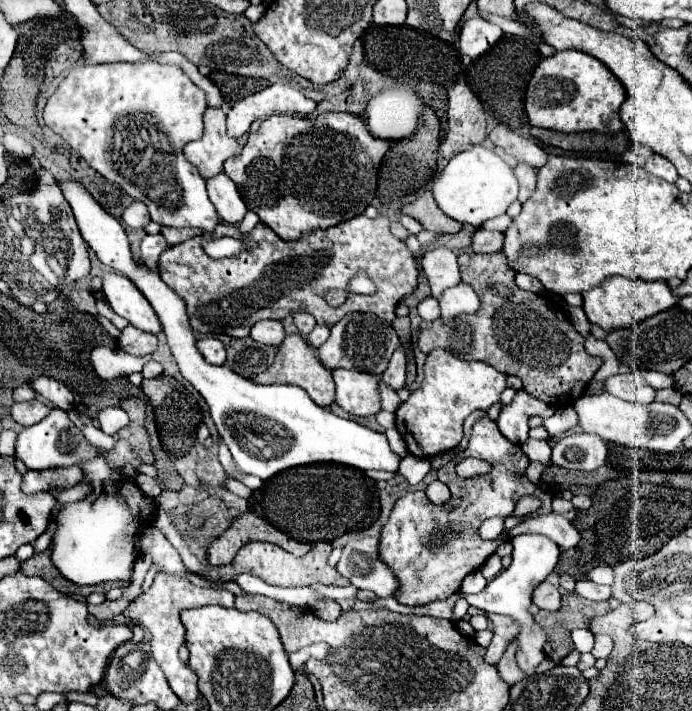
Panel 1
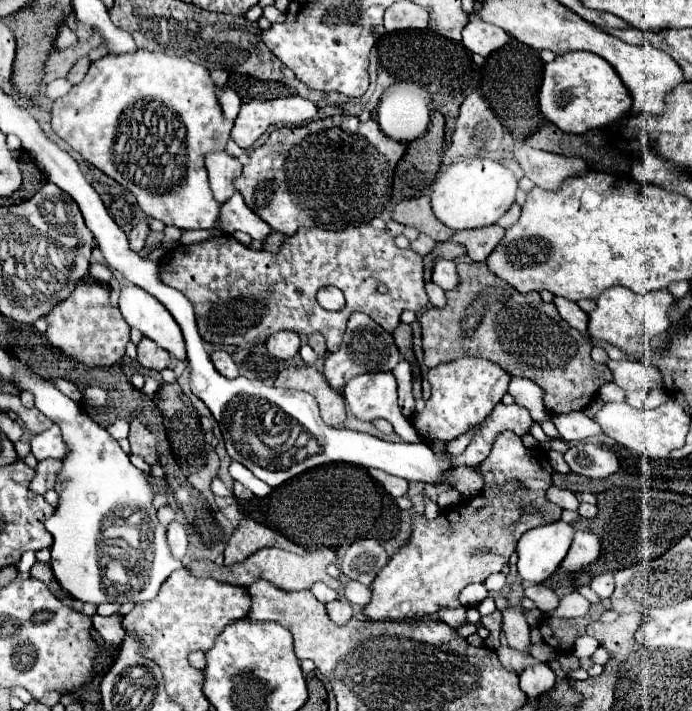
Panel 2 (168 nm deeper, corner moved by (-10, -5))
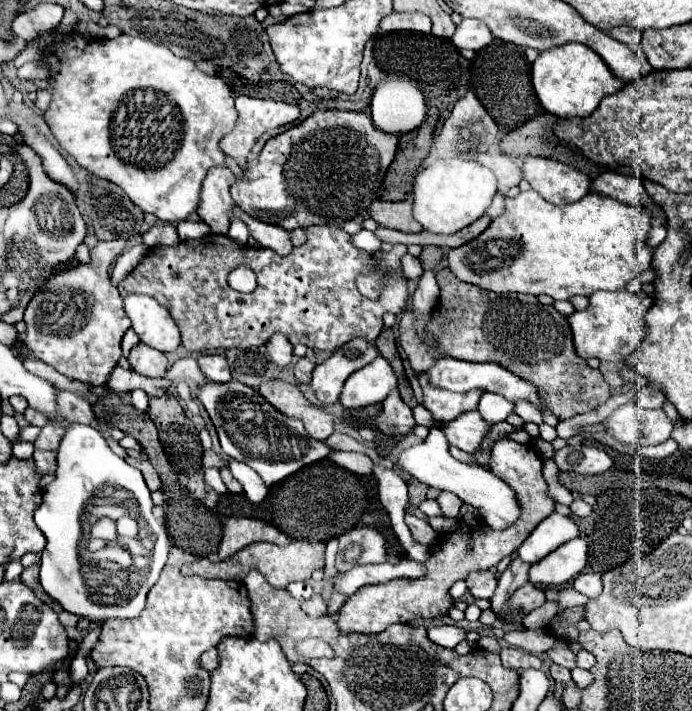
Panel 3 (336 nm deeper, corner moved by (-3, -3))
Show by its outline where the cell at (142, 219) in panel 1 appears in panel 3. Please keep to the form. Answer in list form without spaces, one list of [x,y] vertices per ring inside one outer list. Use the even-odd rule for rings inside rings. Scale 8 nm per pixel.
[[[125,239],[99,241],[91,249],[89,263],[59,269],[31,297],[23,321],[27,325],[21,343],[41,361],[69,379],[103,385],[121,357],[121,337],[131,327],[123,311],[123,299],[109,279],[109,265],[121,255]]]

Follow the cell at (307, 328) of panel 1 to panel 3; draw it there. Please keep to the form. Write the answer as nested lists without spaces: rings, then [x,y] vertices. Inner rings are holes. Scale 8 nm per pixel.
[[[301,357],[299,361],[297,361],[297,365],[295,365],[295,379],[299,381],[299,383],[311,383],[311,371],[313,371],[313,363],[307,359],[307,357]]]

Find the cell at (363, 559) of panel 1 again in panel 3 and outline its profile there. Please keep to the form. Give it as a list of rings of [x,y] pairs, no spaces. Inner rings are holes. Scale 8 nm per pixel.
[[[357,527],[339,535],[337,569],[349,571],[355,565],[385,563],[385,539],[373,527]]]

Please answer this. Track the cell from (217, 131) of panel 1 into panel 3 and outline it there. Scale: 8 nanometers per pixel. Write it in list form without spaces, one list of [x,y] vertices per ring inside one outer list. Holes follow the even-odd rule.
[[[215,167],[207,173],[201,185],[201,197],[197,215],[211,227],[211,233],[227,235],[231,207],[235,205],[231,199],[231,185],[235,175],[227,167]]]

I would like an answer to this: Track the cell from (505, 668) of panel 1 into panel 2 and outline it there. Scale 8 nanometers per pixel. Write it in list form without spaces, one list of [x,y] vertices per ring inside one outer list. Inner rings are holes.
[[[514,585],[508,599],[510,599],[510,609],[504,609],[504,625],[502,631],[508,639],[508,645],[526,653],[530,649],[530,625],[524,619],[522,613],[522,605],[520,605],[520,597],[522,597],[522,585]]]

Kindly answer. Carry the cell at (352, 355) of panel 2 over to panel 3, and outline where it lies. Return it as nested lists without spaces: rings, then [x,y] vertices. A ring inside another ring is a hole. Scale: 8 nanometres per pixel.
[[[353,339],[343,347],[335,349],[335,353],[329,359],[325,359],[313,369],[311,387],[315,391],[315,397],[323,405],[337,403],[345,379],[353,371],[371,363],[375,355],[379,355],[377,347],[373,343],[367,343],[365,339]]]

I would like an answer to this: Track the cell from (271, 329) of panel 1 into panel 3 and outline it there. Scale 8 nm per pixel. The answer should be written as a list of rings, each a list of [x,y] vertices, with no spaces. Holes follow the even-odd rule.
[[[281,333],[273,335],[269,341],[267,341],[267,353],[271,357],[271,361],[279,367],[285,367],[291,363],[291,357],[293,357],[293,345],[289,343],[287,337],[283,337]]]

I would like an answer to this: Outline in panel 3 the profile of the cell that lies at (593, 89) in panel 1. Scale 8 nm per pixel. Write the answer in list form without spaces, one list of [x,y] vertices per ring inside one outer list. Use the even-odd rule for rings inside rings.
[[[567,43],[541,51],[533,63],[533,87],[543,109],[563,119],[589,117],[605,95],[617,93],[623,85],[625,81],[615,77],[607,63],[581,43]]]

